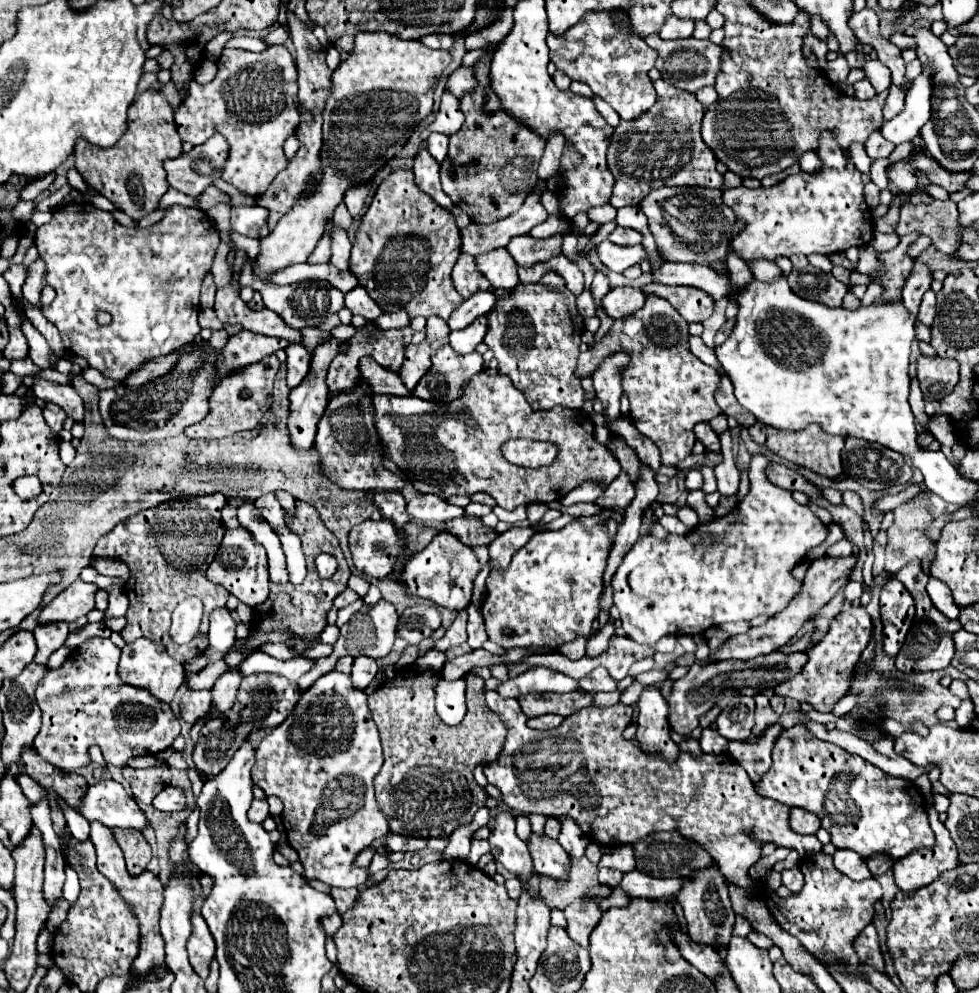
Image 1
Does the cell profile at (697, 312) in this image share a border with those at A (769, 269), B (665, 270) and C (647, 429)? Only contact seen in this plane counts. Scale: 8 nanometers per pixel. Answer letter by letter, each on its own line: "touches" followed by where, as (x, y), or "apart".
A: apart
B: touches (689, 286)
C: touches (670, 305)

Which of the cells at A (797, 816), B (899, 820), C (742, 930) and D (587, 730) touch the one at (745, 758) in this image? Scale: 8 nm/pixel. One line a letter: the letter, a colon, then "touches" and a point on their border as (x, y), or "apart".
A: apart
B: touches (770, 757)
C: apart
D: touches (741, 766)

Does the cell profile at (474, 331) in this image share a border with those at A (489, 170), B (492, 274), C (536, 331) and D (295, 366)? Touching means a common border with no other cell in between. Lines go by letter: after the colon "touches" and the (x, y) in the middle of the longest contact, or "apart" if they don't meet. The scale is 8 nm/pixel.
A: apart
B: apart
C: touches (487, 328)
D: apart

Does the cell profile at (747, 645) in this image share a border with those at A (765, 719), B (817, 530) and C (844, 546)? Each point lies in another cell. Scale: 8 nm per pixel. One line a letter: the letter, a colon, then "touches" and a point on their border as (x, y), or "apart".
A: apart
B: touches (788, 602)
C: touches (839, 556)

